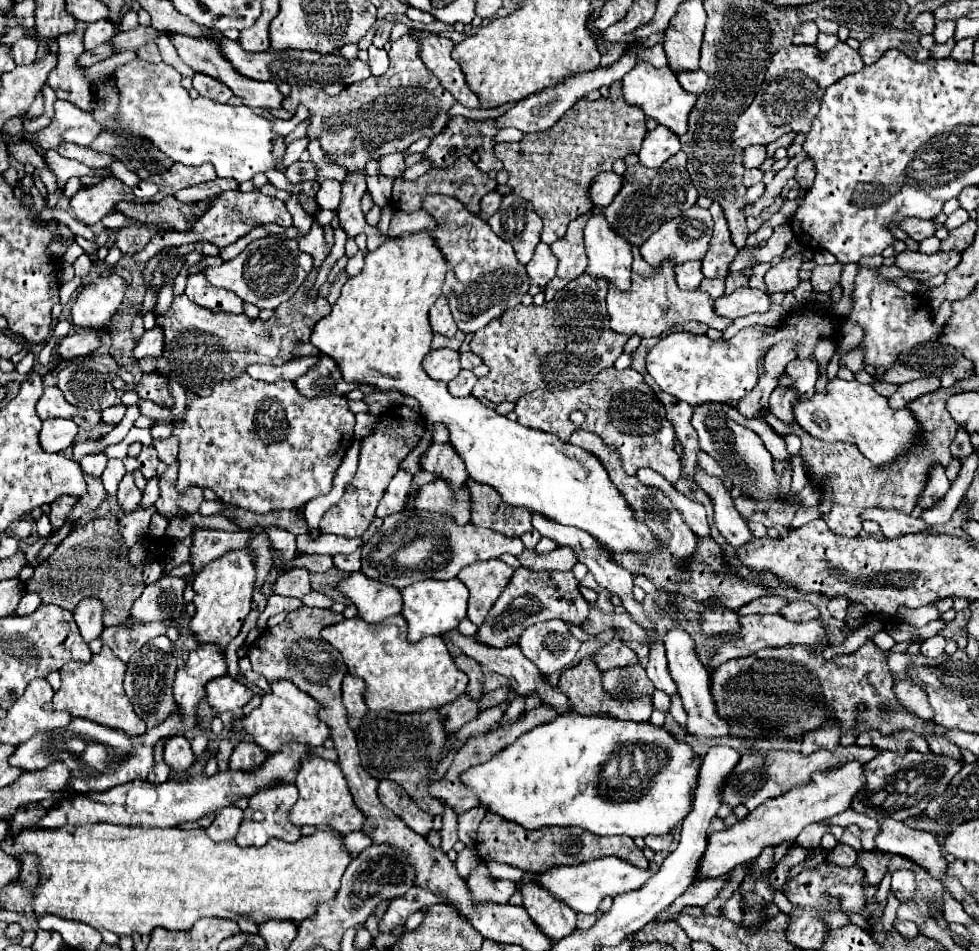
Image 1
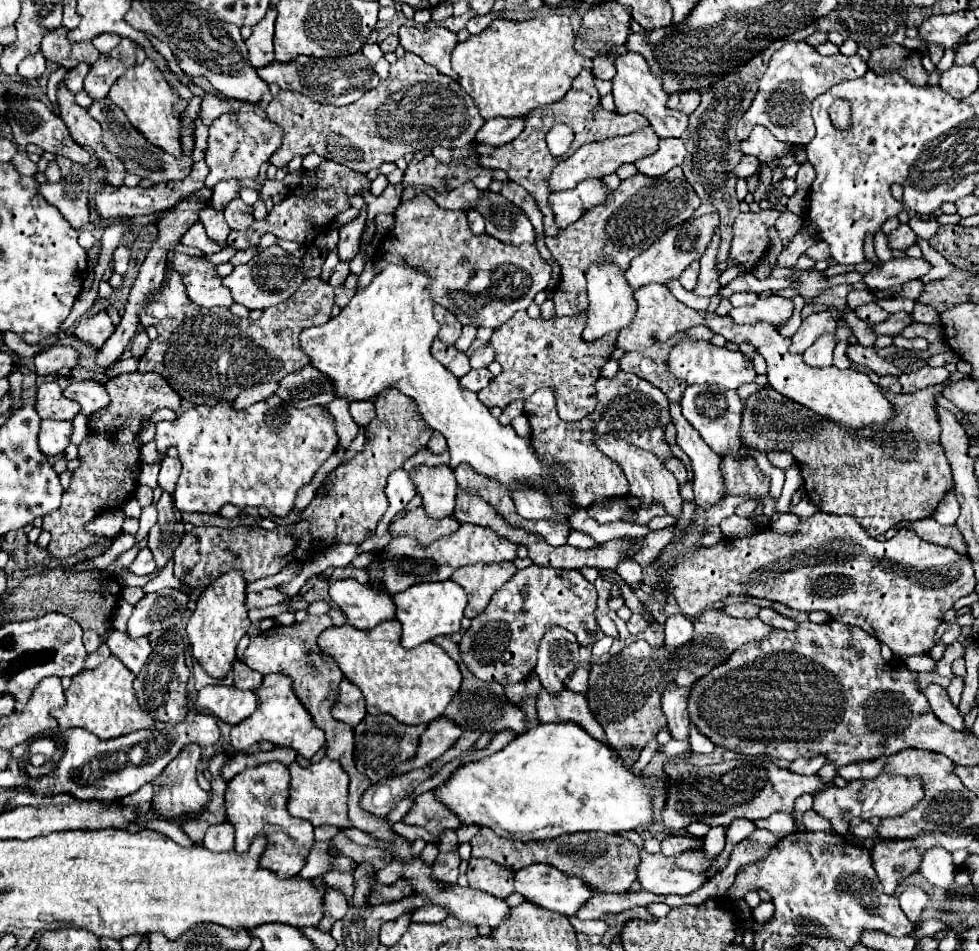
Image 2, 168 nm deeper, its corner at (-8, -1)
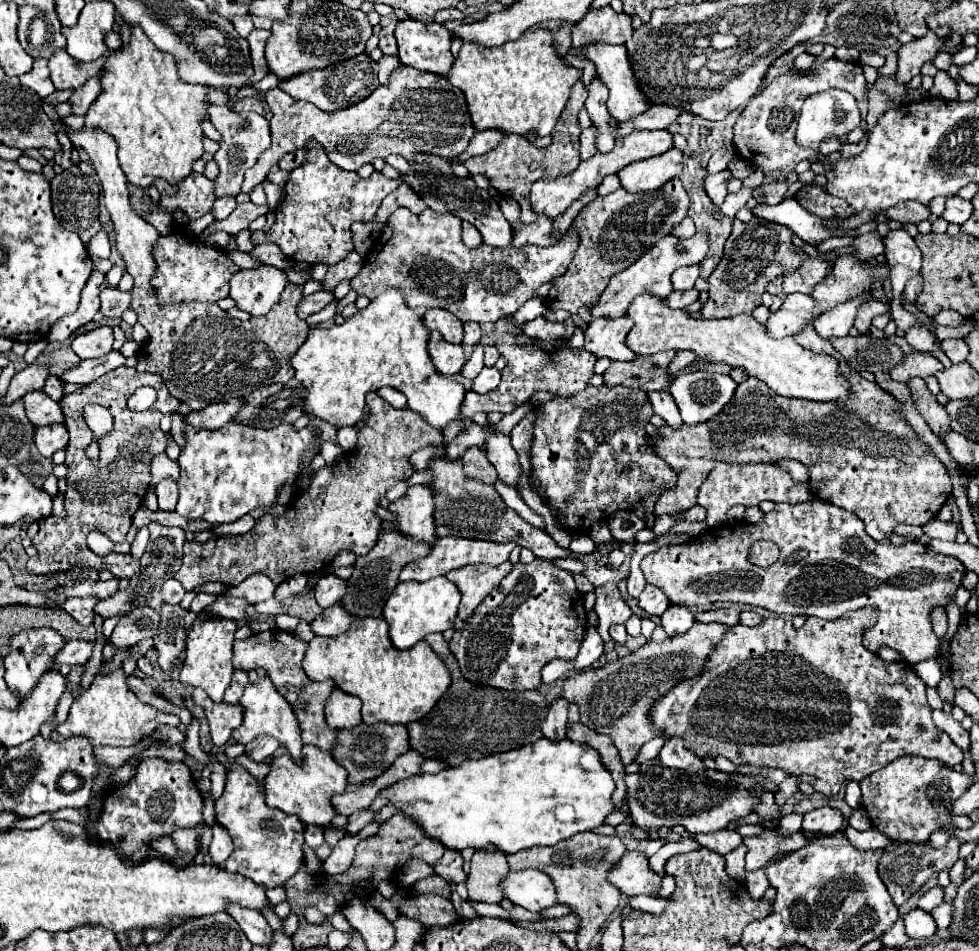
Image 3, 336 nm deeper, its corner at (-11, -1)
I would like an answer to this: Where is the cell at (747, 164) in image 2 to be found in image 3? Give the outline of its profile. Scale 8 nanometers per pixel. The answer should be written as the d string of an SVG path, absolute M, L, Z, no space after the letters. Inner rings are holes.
M723 170L723 172L717 172L717 174L709 174L709 176L705 178L705 190L707 190L709 198L711 198L717 206L723 204L725 196L727 196L727 182L729 182L731 178L733 178L733 176L731 176L729 170Z

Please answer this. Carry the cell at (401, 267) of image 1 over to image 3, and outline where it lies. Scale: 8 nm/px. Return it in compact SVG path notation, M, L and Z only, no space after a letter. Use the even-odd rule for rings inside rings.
M387 288L367 308L339 326L335 324L329 330L311 328L307 340L291 358L295 378L309 390L305 412L337 428L353 426L363 418L365 394L391 386L403 392L409 410L417 412L433 428L445 430L451 422L457 422L461 430L471 428L473 420L461 416L467 390L457 378L437 372L427 350L429 334L431 328L407 306L403 292L397 288Z

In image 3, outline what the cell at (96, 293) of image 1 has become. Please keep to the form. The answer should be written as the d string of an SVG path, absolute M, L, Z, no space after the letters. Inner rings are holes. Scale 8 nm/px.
M97 326L93 330L87 330L83 334L77 334L71 342L73 352L85 360L85 358L97 358L111 350L113 344L113 330L111 326Z

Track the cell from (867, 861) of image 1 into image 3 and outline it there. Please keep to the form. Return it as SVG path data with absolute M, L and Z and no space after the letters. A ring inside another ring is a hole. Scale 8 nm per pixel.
M951 838L943 848L933 848L929 842L925 844L891 844L885 848L881 860L879 860L879 876L883 884L887 886L893 902L901 906L913 892L917 892L931 874L941 872L945 868L951 868L959 860L959 842Z

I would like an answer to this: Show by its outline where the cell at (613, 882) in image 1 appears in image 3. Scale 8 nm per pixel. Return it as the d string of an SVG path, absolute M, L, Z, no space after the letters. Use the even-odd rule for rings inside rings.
M519 870L509 872L505 880L505 896L531 910L541 912L557 904L557 890L553 880L541 870Z

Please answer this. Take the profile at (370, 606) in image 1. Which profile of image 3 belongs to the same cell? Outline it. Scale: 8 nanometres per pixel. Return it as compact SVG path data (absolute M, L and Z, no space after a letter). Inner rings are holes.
M333 604L331 608L325 608L313 622L311 628L319 636L339 636L351 628L355 622L355 616L345 610L343 604Z

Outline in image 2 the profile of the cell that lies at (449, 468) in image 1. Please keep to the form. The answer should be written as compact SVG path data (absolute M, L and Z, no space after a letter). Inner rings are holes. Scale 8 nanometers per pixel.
M416 466L408 476L416 492L422 496L422 506L430 518L440 520L452 514L458 484L450 466Z

